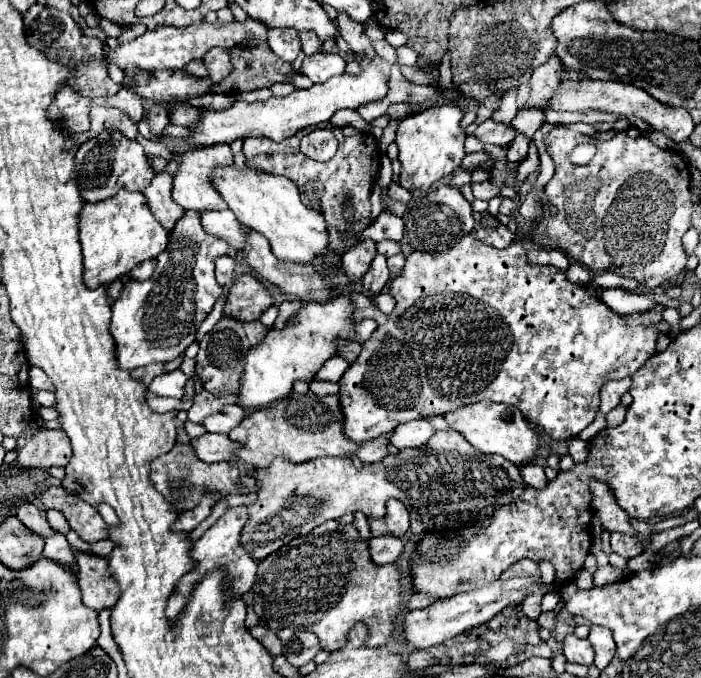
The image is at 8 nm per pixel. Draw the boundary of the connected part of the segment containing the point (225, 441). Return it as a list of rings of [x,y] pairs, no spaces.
[[[206,432],[200,438],[194,438],[190,444],[196,456],[204,462],[234,462],[236,460],[236,456],[232,454],[236,444],[228,436]]]

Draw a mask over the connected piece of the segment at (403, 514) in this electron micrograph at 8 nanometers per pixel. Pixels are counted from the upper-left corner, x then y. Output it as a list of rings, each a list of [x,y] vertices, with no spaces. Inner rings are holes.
[[[392,498],[386,502],[386,516],[382,520],[368,520],[368,524],[370,524],[372,536],[390,534],[400,538],[410,528],[410,514],[400,500]]]

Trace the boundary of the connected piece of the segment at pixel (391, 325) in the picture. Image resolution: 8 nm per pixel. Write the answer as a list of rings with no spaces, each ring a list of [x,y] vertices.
[[[466,234],[456,246],[452,246],[446,252],[414,252],[414,254],[410,254],[406,258],[406,266],[404,266],[402,274],[390,282],[388,292],[396,298],[394,312],[390,314],[388,322],[378,326],[374,330],[372,338],[362,344],[360,356],[356,358],[354,364],[350,364],[350,368],[344,372],[344,376],[338,382],[340,406],[344,412],[344,434],[356,444],[378,438],[378,436],[386,436],[402,422],[416,420],[416,418],[428,418],[428,416],[442,416],[444,412],[450,412],[450,410],[456,410],[456,408],[462,408],[462,406],[468,406],[468,404],[474,404],[480,400],[492,400],[492,402],[518,406],[520,412],[528,420],[532,420],[540,428],[544,428],[550,438],[566,440],[566,438],[578,436],[588,424],[592,424],[592,420],[600,408],[600,388],[608,380],[632,376],[632,372],[636,372],[636,368],[640,368],[656,352],[658,330],[654,328],[654,324],[660,320],[660,312],[664,310],[664,306],[658,304],[656,308],[652,308],[650,312],[646,312],[638,320],[618,316],[606,304],[592,298],[584,286],[572,284],[562,270],[558,270],[554,266],[528,264],[526,250],[524,250],[524,244],[520,240],[512,242],[504,250],[496,250],[496,248],[476,240],[472,234]]]

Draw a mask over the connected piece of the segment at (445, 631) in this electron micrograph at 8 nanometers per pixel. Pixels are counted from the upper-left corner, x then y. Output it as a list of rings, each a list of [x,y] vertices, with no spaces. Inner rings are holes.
[[[512,578],[508,582],[502,580],[494,580],[478,590],[472,592],[464,592],[458,594],[450,600],[442,600],[442,602],[434,602],[432,606],[426,606],[422,610],[412,610],[406,614],[402,628],[404,628],[404,642],[410,648],[428,648],[434,644],[442,644],[458,634],[462,634],[468,628],[480,626],[484,622],[488,622],[492,616],[496,616],[498,612],[502,612],[508,604],[520,604],[526,596],[526,592],[534,592],[538,590],[540,584],[532,586],[532,578]]]

